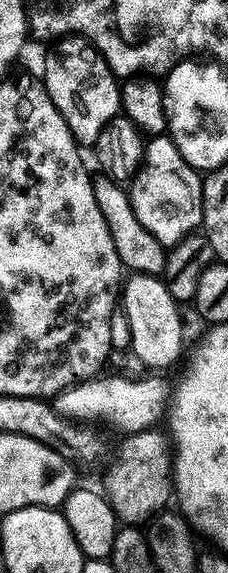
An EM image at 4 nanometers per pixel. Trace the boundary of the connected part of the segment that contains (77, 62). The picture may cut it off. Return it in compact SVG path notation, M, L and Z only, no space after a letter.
M68 35L56 40L48 49L51 50L43 61L41 80L47 88L49 99L53 99L57 111L61 111L78 145L94 147L97 135L101 135L101 127L105 127L109 119L120 116L120 82L112 69L107 66L105 58L84 37Z

